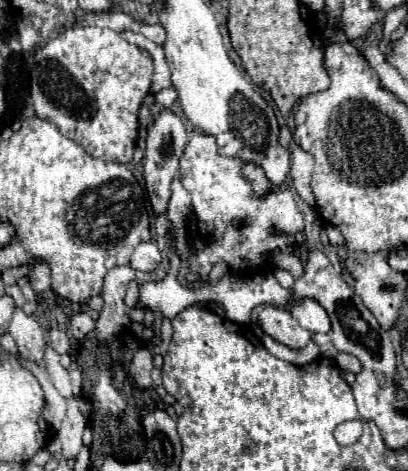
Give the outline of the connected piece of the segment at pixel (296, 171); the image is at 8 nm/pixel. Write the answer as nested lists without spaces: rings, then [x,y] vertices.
[[[307,154],[307,162],[291,162],[291,178],[293,178],[295,190],[301,196],[301,200],[309,206],[315,206],[315,196],[309,186],[313,164],[315,164],[315,160],[311,160],[311,154]]]

